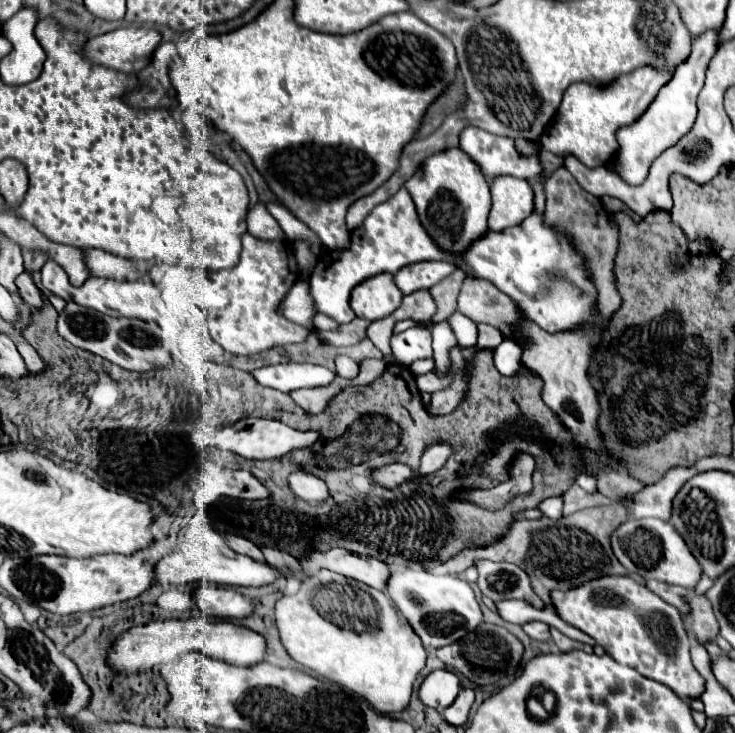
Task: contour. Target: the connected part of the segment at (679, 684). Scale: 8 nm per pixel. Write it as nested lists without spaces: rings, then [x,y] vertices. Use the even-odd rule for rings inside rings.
[[[602,576],[570,592],[552,592],[552,602],[562,620],[592,636],[614,660],[630,664],[642,676],[666,684],[682,698],[702,694],[704,682],[690,660],[690,638],[684,630],[682,614],[644,584],[630,576]],[[640,654],[650,654],[654,666],[646,666]]]

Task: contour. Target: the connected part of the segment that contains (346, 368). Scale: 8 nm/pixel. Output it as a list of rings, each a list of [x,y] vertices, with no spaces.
[[[338,356],[336,358],[336,374],[342,376],[342,378],[356,378],[356,362],[348,356]]]

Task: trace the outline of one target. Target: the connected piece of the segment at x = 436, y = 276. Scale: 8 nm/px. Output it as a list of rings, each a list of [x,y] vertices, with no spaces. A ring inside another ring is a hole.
[[[414,262],[408,264],[406,268],[396,272],[396,284],[404,294],[412,294],[422,288],[432,288],[446,276],[454,272],[454,264],[450,262]]]

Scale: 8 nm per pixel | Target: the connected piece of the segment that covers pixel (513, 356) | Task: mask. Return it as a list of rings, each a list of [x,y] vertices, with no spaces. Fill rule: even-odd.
[[[505,338],[494,350],[494,366],[504,376],[514,376],[520,370],[520,360],[522,360],[522,348],[518,348],[514,340]]]

